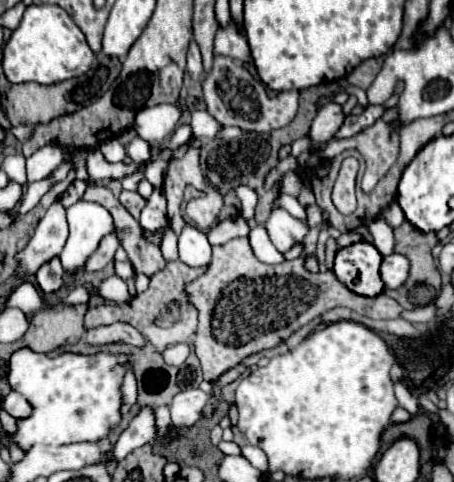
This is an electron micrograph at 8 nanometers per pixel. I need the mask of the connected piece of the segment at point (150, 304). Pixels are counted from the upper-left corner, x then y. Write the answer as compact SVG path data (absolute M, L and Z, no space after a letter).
M180 260L168 262L164 270L160 270L158 274L154 274L150 278L148 290L142 294L136 294L130 302L126 302L122 306L100 304L96 308L90 308L86 312L84 328L92 330L96 326L108 326L108 322L128 322L130 326L140 330L140 334L144 334L144 338L148 342L152 342L156 352L164 352L168 346L188 342L196 332L198 318L196 318L196 308L190 306L184 296L184 284L198 278L204 270L206 268L190 268L190 266L182 264Z

